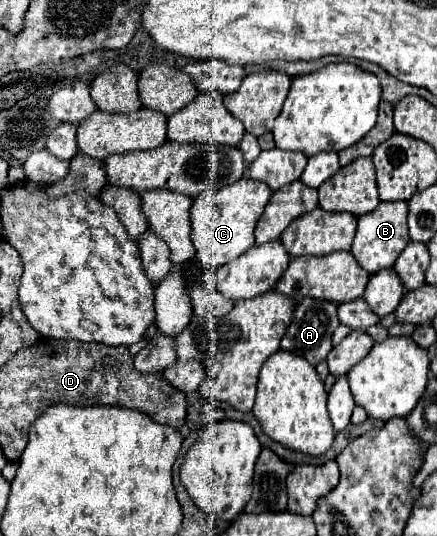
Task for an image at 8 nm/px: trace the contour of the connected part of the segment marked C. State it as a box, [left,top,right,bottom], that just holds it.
[191,178,271,270]

